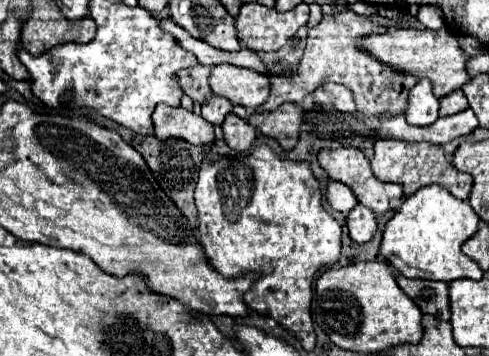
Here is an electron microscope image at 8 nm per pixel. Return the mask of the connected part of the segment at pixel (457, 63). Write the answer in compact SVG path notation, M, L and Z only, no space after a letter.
M446 26L440 30L414 30L414 28L390 28L386 34L368 34L358 42L360 50L366 50L378 62L400 70L404 74L412 74L416 78L428 78L432 82L436 98L458 90L472 76L466 72L468 56L460 50L456 34L452 34Z

